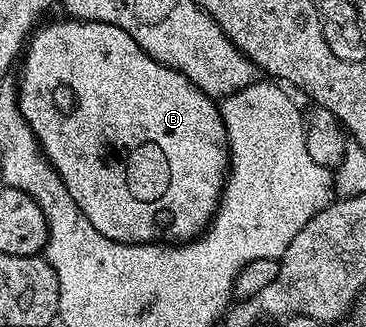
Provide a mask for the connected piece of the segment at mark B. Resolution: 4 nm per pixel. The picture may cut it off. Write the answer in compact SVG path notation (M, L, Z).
M62 18L62 23L49 23L38 26L32 32L23 51L25 68L19 74L19 102L25 120L29 122L33 136L49 164L61 174L67 193L75 200L75 205L83 209L83 217L103 233L120 243L160 243L162 241L192 241L213 222L213 214L221 202L221 193L227 178L229 162L229 135L225 132L225 123L221 119L220 106L195 84L183 77L175 69L155 61L123 29L106 23L89 23L85 19Z

